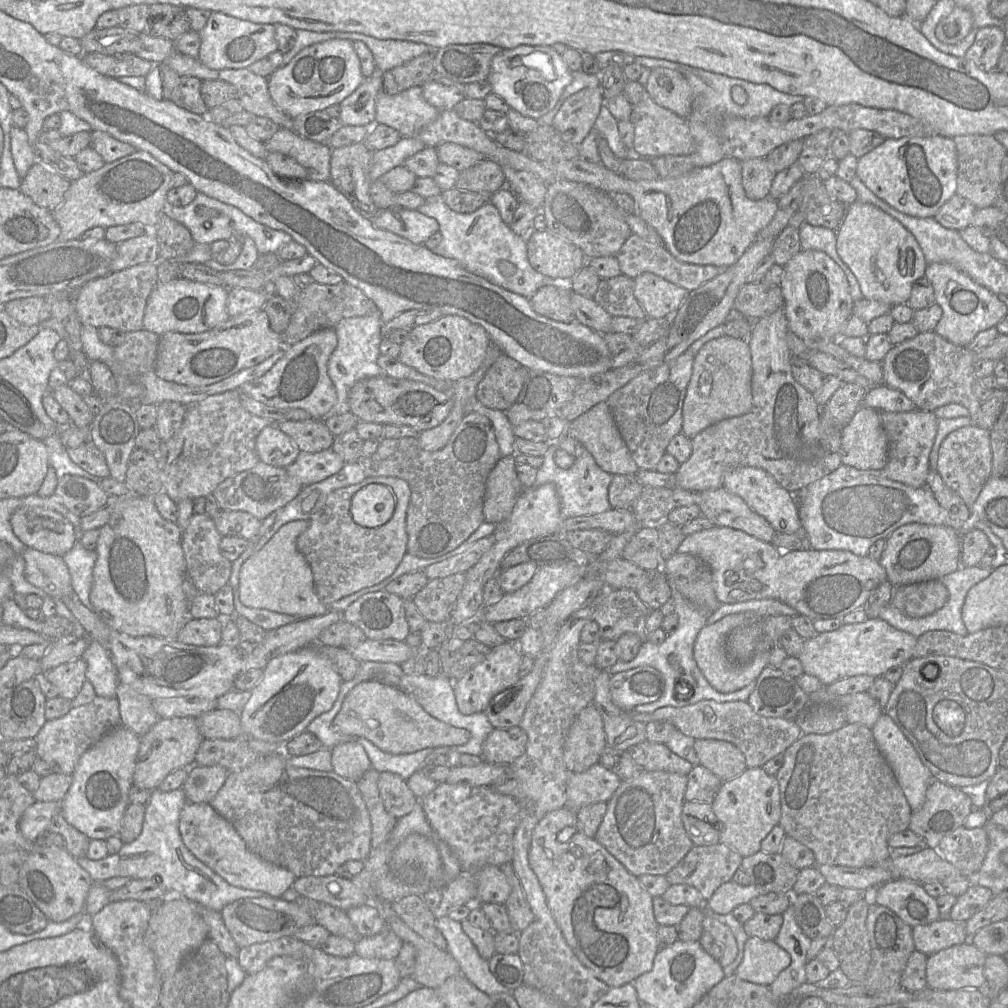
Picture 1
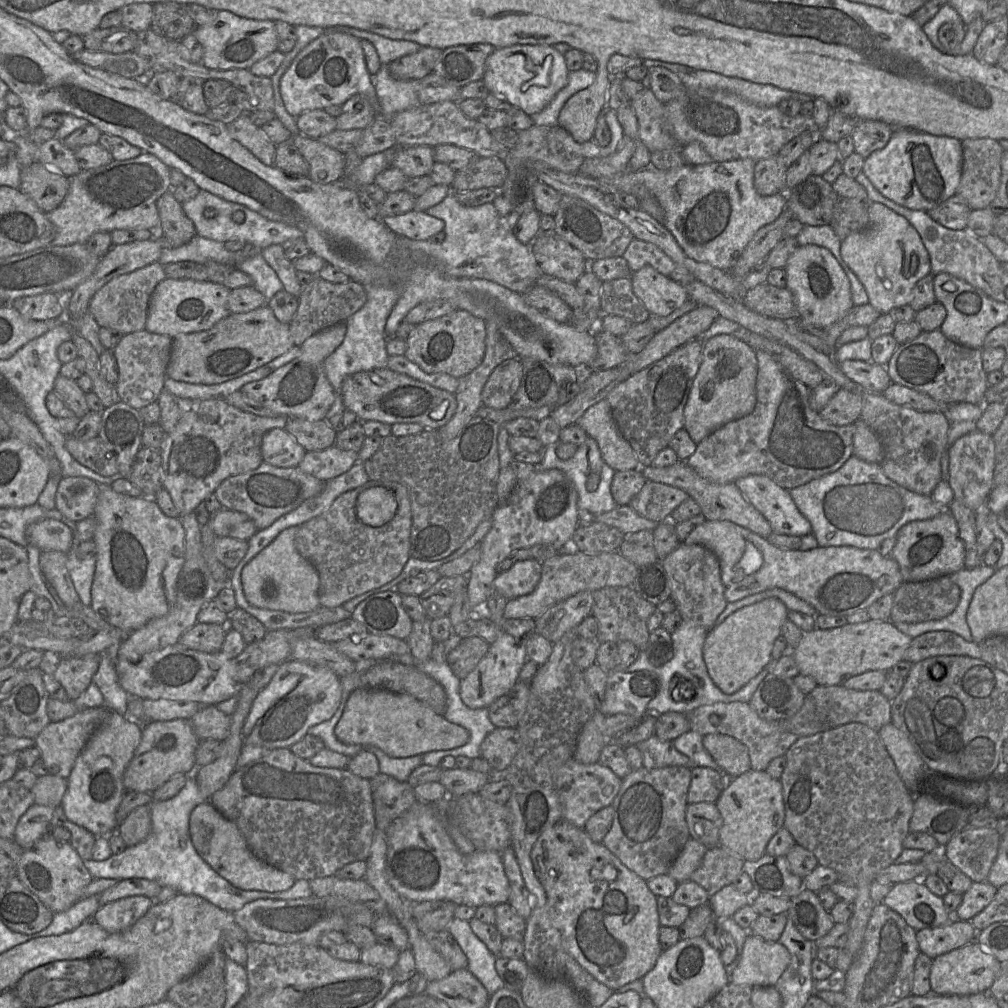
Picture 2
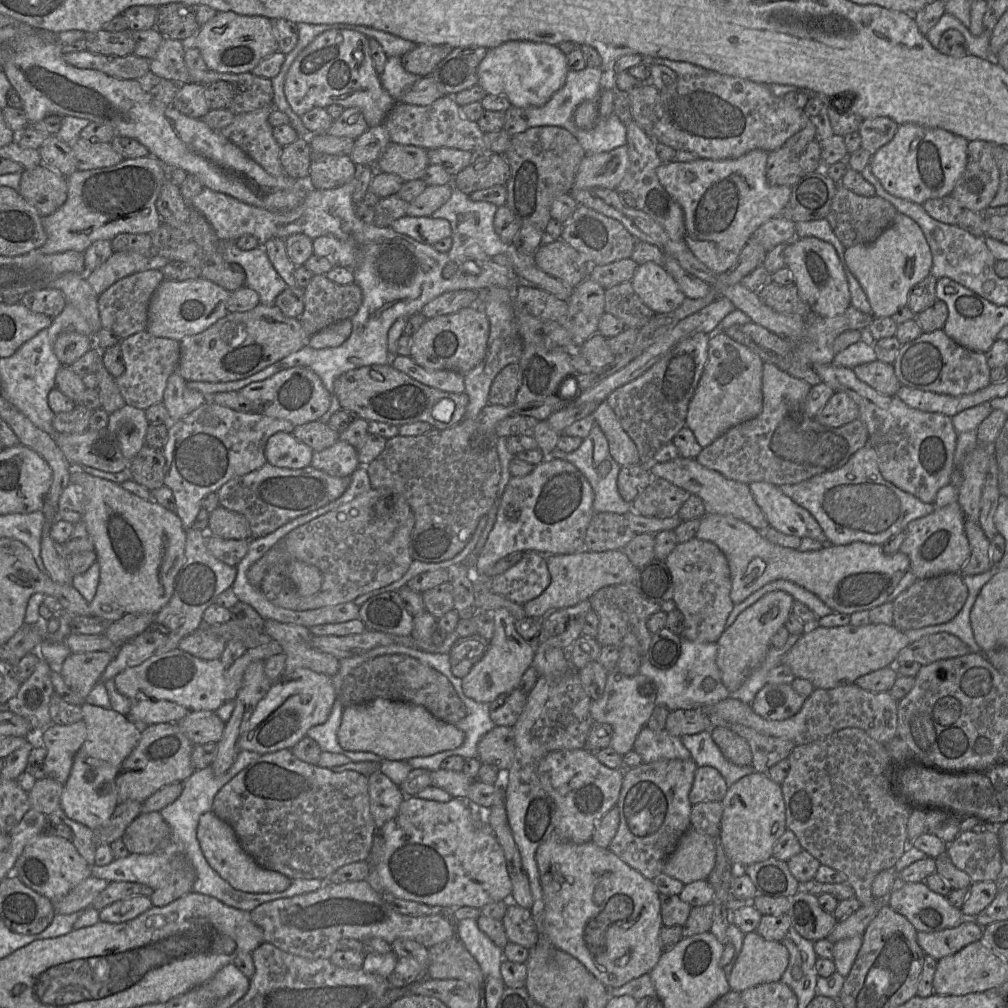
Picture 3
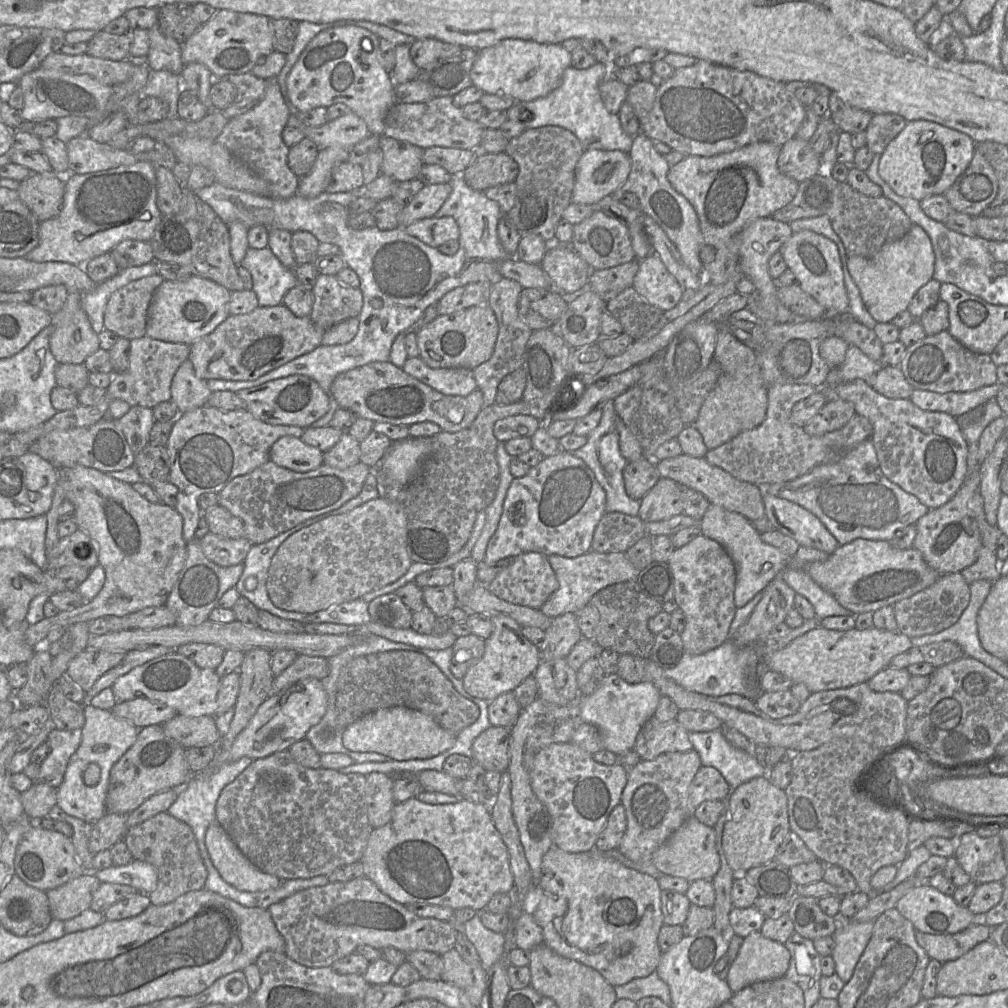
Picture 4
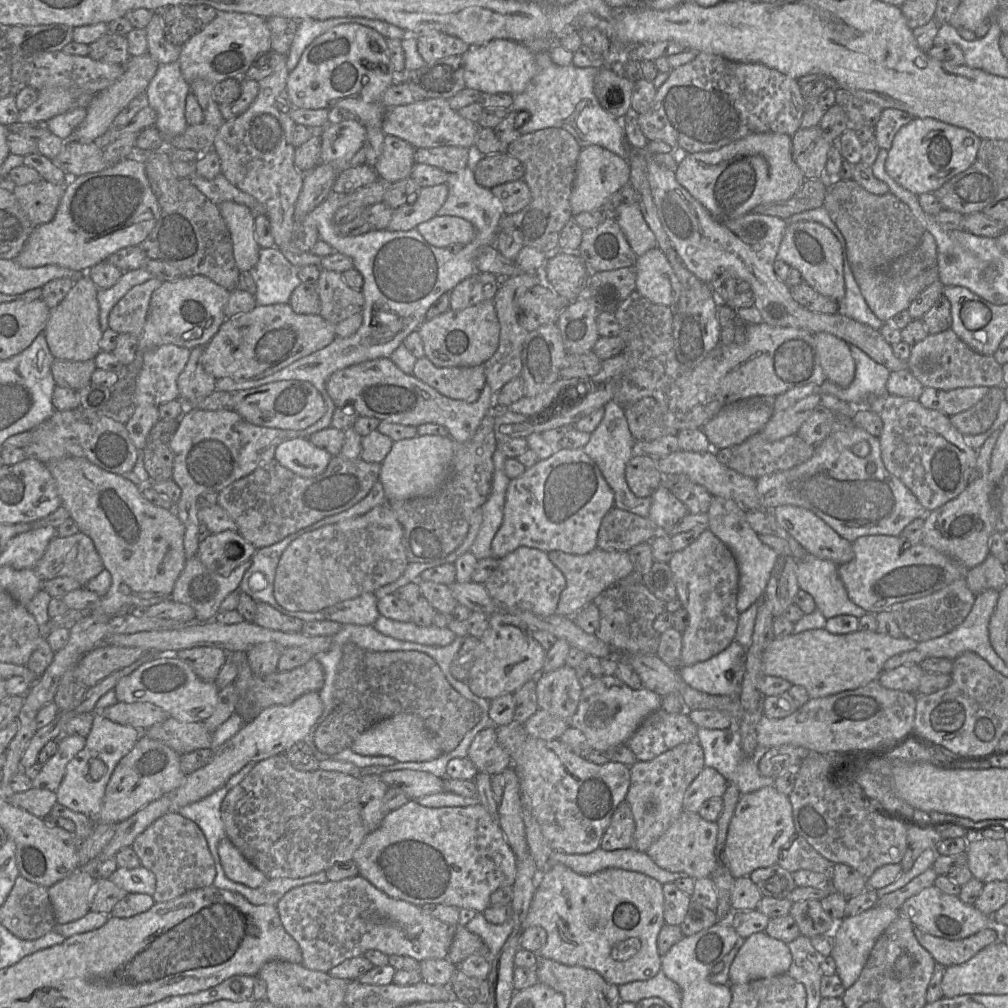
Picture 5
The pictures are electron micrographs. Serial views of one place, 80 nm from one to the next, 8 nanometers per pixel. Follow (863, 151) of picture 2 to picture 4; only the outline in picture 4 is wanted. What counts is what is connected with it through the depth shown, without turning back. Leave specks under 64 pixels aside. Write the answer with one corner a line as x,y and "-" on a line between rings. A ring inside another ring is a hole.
885,113
873,115
866,132
866,146
874,154
882,154
887,145
901,132
908,121
902,116

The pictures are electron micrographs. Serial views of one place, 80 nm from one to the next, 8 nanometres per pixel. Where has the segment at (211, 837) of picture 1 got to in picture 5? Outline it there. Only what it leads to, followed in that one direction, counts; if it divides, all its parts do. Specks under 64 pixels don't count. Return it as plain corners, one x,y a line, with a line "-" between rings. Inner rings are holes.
226,837
218,845
220,863
226,877
250,888
258,888
268,877
252,865

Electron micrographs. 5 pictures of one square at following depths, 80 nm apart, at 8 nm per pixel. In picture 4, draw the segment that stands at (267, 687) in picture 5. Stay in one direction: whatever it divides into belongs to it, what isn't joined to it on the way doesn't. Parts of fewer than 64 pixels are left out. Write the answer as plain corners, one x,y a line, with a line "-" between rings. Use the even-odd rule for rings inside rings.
298,654
290,666
274,677
270,695
286,690
303,679
315,678
322,681
328,674
327,658

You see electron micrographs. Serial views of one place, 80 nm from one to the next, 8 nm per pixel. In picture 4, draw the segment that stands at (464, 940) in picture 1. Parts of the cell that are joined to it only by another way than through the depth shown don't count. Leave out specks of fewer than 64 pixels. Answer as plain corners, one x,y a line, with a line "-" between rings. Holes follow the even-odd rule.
480,910
478,913
469,921
464,923
464,929
466,937
474,945
482,967
485,971
489,970
496,962
501,960
506,955
506,939
504,934
496,933
492,930
487,929
481,922
481,913
485,910

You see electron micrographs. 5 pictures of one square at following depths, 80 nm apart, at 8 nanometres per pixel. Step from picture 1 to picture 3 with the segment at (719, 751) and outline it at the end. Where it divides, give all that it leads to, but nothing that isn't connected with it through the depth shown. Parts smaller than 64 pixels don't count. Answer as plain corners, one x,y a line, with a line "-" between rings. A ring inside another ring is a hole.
722,726
710,729
713,741
726,759
737,766
752,765
752,753
748,742

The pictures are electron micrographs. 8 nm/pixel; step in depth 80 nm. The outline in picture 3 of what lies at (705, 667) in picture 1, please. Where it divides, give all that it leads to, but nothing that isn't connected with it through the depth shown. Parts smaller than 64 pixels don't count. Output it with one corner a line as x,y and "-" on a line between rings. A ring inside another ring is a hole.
781,590
765,594
742,611
733,624
727,627
717,644
716,663
721,672
721,681
729,691
736,691
749,674
764,660
774,634
788,619
794,598

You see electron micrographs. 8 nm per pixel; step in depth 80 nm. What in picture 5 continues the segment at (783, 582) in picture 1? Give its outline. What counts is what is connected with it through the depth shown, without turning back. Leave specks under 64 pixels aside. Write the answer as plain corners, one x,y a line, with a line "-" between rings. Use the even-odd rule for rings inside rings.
714,497
707,511
708,530
717,536
734,554
739,570
737,610
747,610
757,600
763,598
773,567
778,559
774,549
762,543
758,534
746,520
746,510
734,500
-
861,536
852,543
853,559
838,567
850,600
867,613
890,610
896,603
930,595
966,577
969,569
933,547
919,543
904,549
904,543
900,536

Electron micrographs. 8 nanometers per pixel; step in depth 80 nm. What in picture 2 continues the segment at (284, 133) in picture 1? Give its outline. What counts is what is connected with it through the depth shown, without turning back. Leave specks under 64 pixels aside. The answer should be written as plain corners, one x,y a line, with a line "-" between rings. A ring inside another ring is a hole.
293,134
290,142
308,163
308,177
312,181
320,184
341,182
344,174
344,153
302,134

